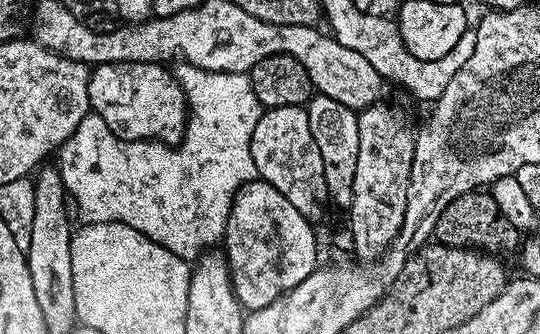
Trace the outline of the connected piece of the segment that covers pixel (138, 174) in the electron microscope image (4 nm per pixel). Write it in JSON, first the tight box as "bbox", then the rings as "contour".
{"bbox":[58,64,262,260],"contour":[[[187,64],[181,67],[178,70],[178,81],[188,100],[189,119],[184,139],[178,146],[165,146],[162,142],[152,140],[128,142],[110,132],[102,116],[90,112],[60,147],[58,169],[67,197],[74,203],[75,213],[77,210],[84,217],[85,223],[121,222],[142,232],[162,248],[174,252],[174,256],[196,260],[223,239],[236,193],[244,183],[257,181],[250,142],[262,107],[258,96],[254,96],[252,80],[248,74],[210,72]]]}

